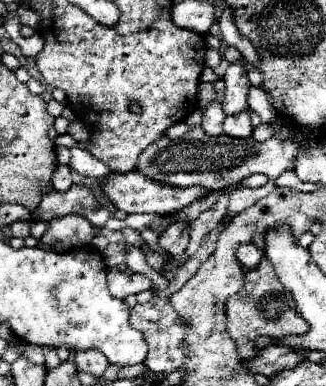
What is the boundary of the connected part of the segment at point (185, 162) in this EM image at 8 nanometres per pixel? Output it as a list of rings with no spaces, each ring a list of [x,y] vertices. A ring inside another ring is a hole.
[[[198,109],[188,115],[186,123],[192,125],[190,133],[186,133],[180,139],[160,137],[140,153],[136,169],[142,171],[146,177],[166,185],[174,185],[174,187],[202,185],[212,191],[240,183],[244,177],[250,177],[254,173],[262,173],[270,179],[276,179],[284,171],[294,169],[294,151],[298,151],[298,143],[294,139],[272,137],[260,143],[254,137],[246,137],[246,139],[234,139],[228,135],[212,137],[202,131]]]

